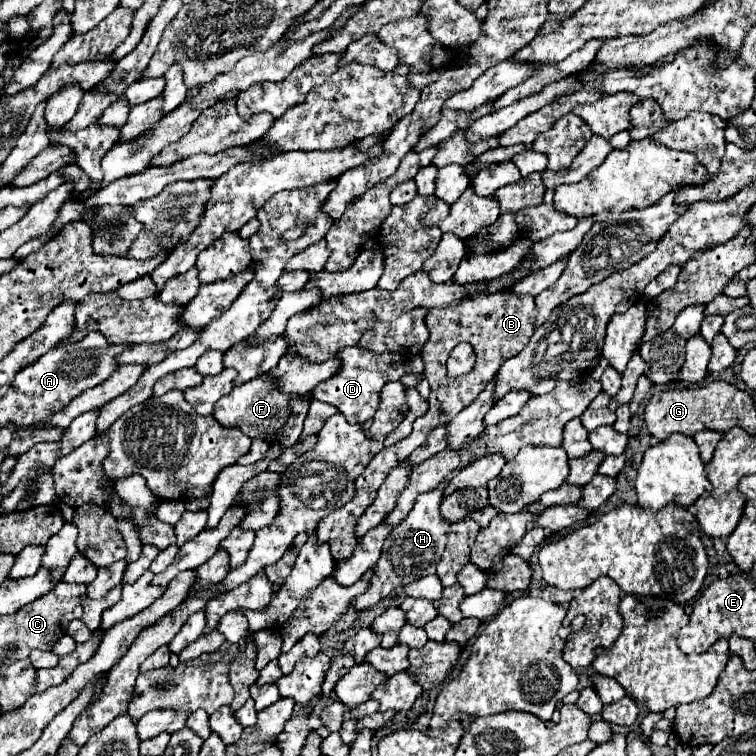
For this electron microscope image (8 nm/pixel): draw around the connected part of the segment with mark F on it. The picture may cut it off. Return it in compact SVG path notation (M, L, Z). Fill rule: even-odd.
M260 376L242 386L236 386L228 396L218 400L212 416L226 428L230 426L242 428L242 432L252 440L258 438L258 440L270 442L274 440L274 430L278 430L286 422L286 412L290 412L290 408L286 408L288 398L290 398L288 394L282 394L276 390L276 384L272 380Z

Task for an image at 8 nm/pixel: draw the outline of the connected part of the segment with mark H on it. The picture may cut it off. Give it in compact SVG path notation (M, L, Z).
M458 466L456 470L452 470L440 484L438 488L424 492L416 498L414 508L410 510L410 514L390 532L390 536L386 538L386 544L382 548L380 560L374 566L374 574L370 578L370 586L368 590L358 596L352 604L350 610L364 610L368 606L374 606L380 598L390 596L390 592L398 586L406 586L408 582L414 582L426 574L436 574L436 564L442 558L442 552L446 548L446 538L448 538L448 530L450 530L450 520L444 520L440 514L440 500L444 496L444 488L448 486L448 482L454 478L454 474L458 474L462 468L466 466Z

